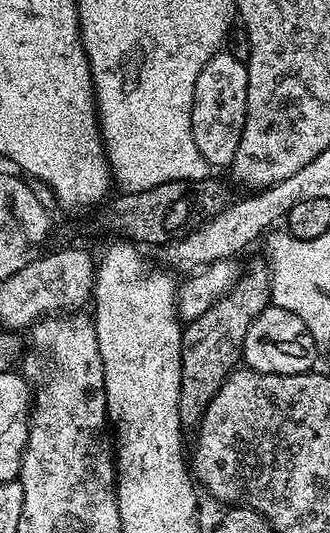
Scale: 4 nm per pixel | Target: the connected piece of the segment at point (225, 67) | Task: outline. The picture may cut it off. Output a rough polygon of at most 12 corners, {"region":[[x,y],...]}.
{"region":[[221,50],[194,86],[192,133],[227,169],[246,126],[248,65]]}

